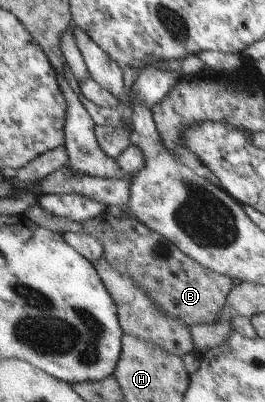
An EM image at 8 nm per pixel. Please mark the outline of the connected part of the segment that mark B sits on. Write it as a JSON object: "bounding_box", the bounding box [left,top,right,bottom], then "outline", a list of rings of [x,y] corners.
{"bounding_box":[24,203,235,327],"outline":[[[39,203],[33,204],[31,208],[24,212],[24,216],[31,220],[31,222],[35,222],[35,224],[39,224],[39,226],[43,226],[43,228],[49,228],[51,232],[57,233],[72,233],[76,234],[81,232],[81,234],[87,234],[87,236],[93,236],[93,238],[99,238],[101,242],[103,242],[103,248],[105,248],[105,252],[103,252],[102,256],[105,256],[105,260],[113,266],[113,268],[117,268],[119,272],[121,272],[122,276],[131,276],[133,280],[135,280],[135,284],[139,284],[141,288],[143,288],[143,292],[147,292],[147,294],[151,294],[151,298],[153,298],[153,302],[167,314],[167,316],[171,316],[171,318],[182,318],[183,322],[187,324],[187,326],[194,327],[195,324],[219,324],[219,320],[221,320],[221,312],[223,312],[223,308],[225,308],[225,304],[227,303],[227,296],[230,296],[230,293],[235,289],[235,280],[230,278],[229,276],[225,276],[223,272],[215,272],[214,269],[206,268],[205,265],[198,264],[197,261],[193,260],[189,256],[186,256],[185,253],[182,252],[181,249],[178,249],[178,246],[174,244],[173,241],[166,240],[165,237],[161,236],[157,232],[153,232],[153,230],[149,230],[145,224],[141,224],[139,220],[135,220],[135,218],[129,218],[129,216],[123,216],[123,218],[115,218],[115,216],[111,216],[111,214],[106,211],[97,216],[97,218],[93,218],[93,220],[85,220],[85,222],[75,222],[75,220],[69,220],[69,218],[57,218],[57,216],[53,216],[53,214],[49,214],[47,210],[43,210]]]}

